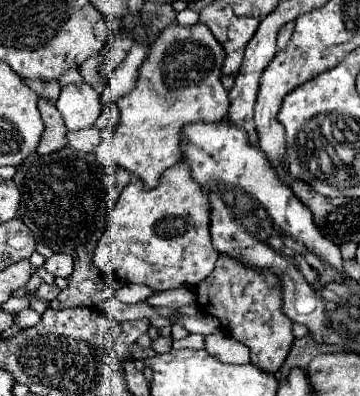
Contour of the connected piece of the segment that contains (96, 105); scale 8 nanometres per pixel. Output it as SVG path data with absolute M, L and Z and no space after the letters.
M86 83L64 87L56 107L62 113L68 131L82 131L94 127L102 113L100 95Z

